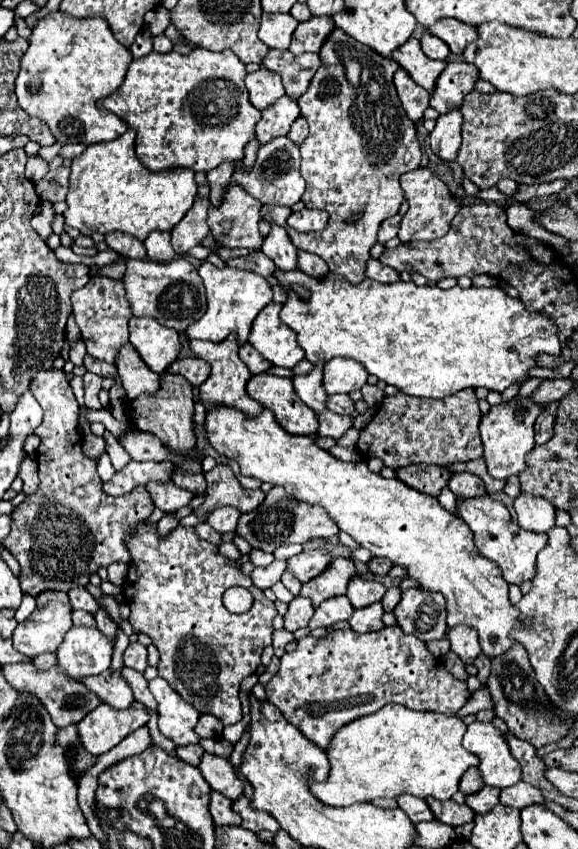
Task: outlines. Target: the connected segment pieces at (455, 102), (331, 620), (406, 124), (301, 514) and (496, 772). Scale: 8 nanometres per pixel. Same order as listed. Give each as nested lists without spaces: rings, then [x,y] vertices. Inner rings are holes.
[[[450,61],[440,73],[436,87],[430,97],[430,107],[438,113],[448,113],[454,107],[460,107],[462,99],[474,89],[478,79],[478,69],[464,61]]]
[[[338,595],[338,597],[330,597],[326,601],[322,601],[322,605],[316,609],[314,617],[310,619],[308,627],[316,629],[316,627],[330,627],[338,621],[346,621],[352,615],[354,607],[350,605],[346,595]]]
[[[332,29],[318,55],[322,59],[322,65],[312,77],[310,89],[298,99],[300,113],[310,125],[310,133],[300,145],[300,171],[306,179],[306,191],[301,201],[306,208],[328,211],[330,221],[324,231],[300,233],[287,225],[287,217],[292,213],[290,207],[262,205],[260,215],[261,219],[284,227],[298,249],[322,257],[328,263],[332,275],[338,275],[350,283],[360,283],[366,277],[366,261],[370,259],[368,251],[376,243],[380,223],[386,217],[394,217],[404,201],[404,191],[400,189],[400,175],[420,167],[422,149],[416,139],[414,123],[406,117],[396,95],[396,87],[392,83],[392,77],[400,67],[394,59],[386,59],[380,53],[374,53],[374,49],[366,49],[366,45],[358,45],[358,41],[346,37],[346,33],[342,33],[340,29]],[[354,67],[356,75],[350,77],[350,69]]]
[[[272,487],[262,505],[250,513],[240,515],[236,535],[244,537],[252,547],[272,553],[284,543],[306,543],[310,539],[326,539],[338,535],[338,525],[330,519],[326,509],[318,505],[306,505],[292,499],[282,487]]]
[[[472,723],[464,735],[464,747],[480,759],[480,777],[486,785],[506,789],[520,781],[522,771],[502,733],[492,723]]]

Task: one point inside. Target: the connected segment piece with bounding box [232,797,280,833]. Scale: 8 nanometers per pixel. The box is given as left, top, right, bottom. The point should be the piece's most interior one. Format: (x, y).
(253, 820)

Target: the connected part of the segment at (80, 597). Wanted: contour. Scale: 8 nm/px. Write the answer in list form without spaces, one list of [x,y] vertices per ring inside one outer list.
[[[70,589],[68,597],[70,597],[72,609],[84,609],[84,611],[88,611],[92,615],[100,609],[100,605],[96,603],[96,599],[86,589]]]

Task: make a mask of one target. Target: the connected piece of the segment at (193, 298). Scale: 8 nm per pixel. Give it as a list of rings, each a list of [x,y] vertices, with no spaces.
[[[128,259],[122,277],[126,299],[136,317],[154,317],[164,327],[174,327],[182,333],[188,325],[198,321],[206,311],[206,295],[196,267],[186,259],[156,263],[150,259]]]

